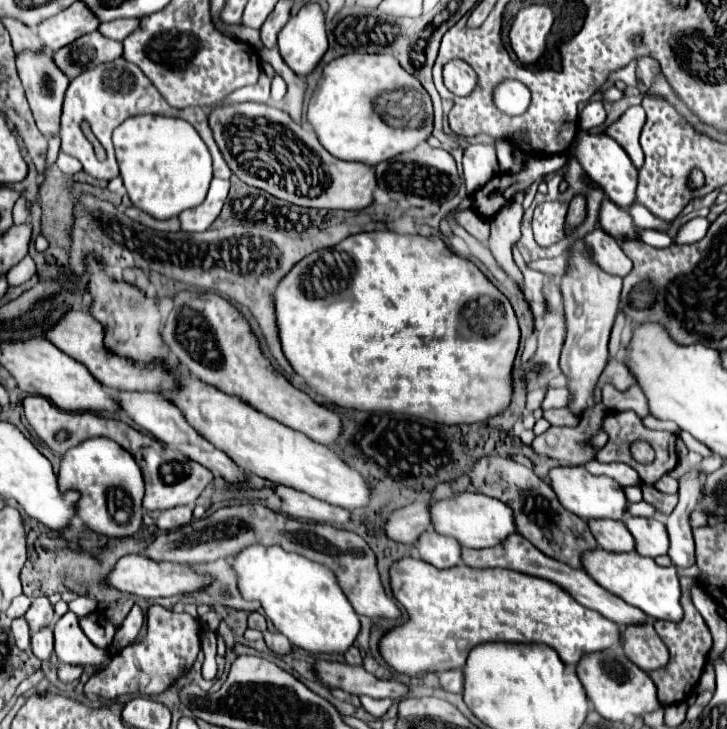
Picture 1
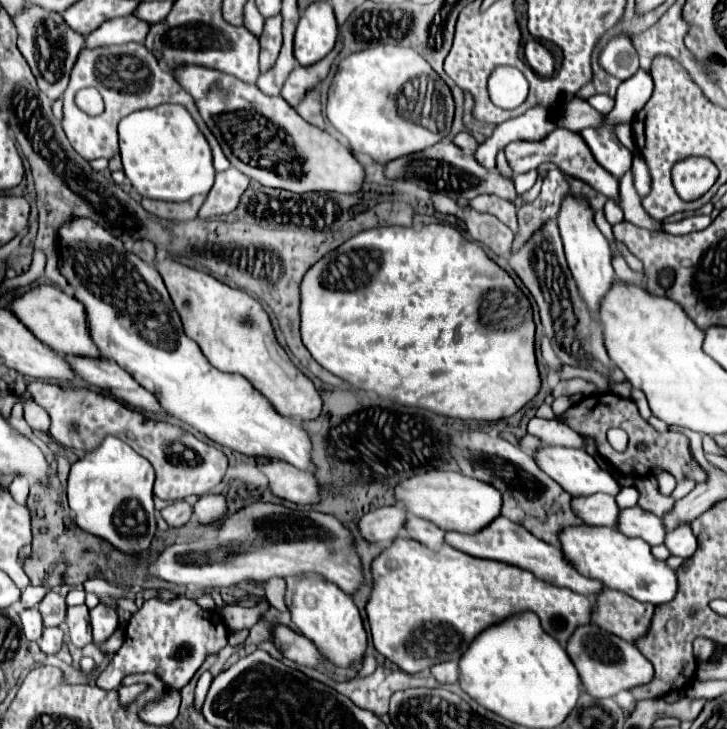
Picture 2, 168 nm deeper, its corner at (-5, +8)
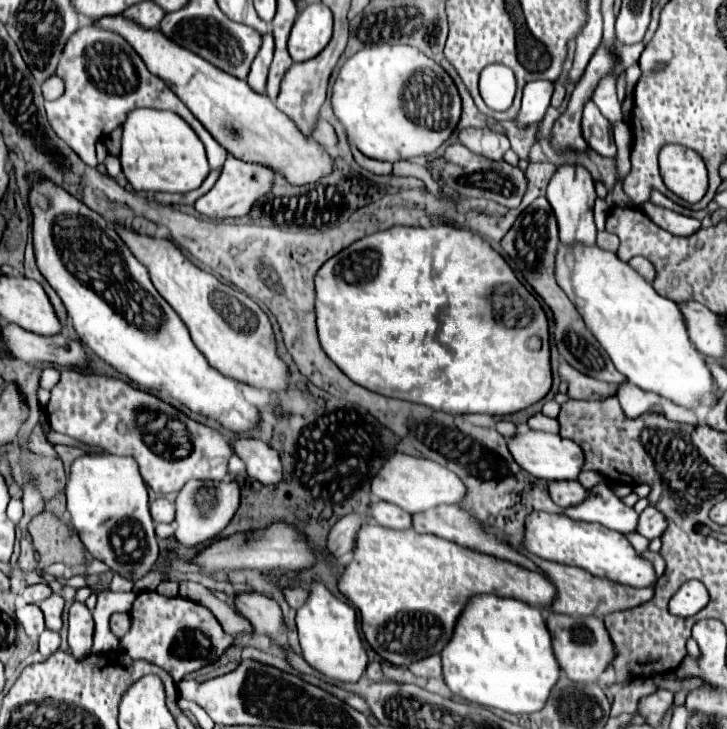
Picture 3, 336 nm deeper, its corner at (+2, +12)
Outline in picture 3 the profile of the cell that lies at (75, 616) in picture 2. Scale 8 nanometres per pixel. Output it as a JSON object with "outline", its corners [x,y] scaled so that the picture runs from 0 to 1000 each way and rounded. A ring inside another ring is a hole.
{"outline":[[[102,826],[94,837],[94,883],[99,900],[116,903],[124,897],[127,864],[129,864],[129,853],[124,837],[116,829]]]}

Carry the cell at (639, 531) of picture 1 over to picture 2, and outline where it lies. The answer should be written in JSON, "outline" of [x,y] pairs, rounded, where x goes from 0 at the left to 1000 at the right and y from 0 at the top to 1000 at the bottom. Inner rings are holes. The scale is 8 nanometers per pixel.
{"outline":[[[871,694],[851,700],[849,727],[865,738],[884,738],[893,749],[912,746],[915,724],[909,711],[895,708],[895,702],[884,702],[884,697]]]}

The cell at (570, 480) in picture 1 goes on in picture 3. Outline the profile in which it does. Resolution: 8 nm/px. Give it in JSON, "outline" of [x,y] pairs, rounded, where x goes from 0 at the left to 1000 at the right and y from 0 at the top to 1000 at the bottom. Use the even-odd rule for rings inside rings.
{"outline":[[[726,590],[721,595],[710,595],[702,606],[699,606],[699,615],[707,626],[707,631],[721,642],[726,645],[729,650],[740,653],[740,656],[748,656],[754,661],[762,661],[762,658],[795,658],[798,647],[801,647],[801,639],[803,639],[803,623],[801,623],[801,615],[795,609],[790,609],[787,604],[781,601],[773,601],[768,595],[754,595],[754,593],[735,593],[735,590]]]}

